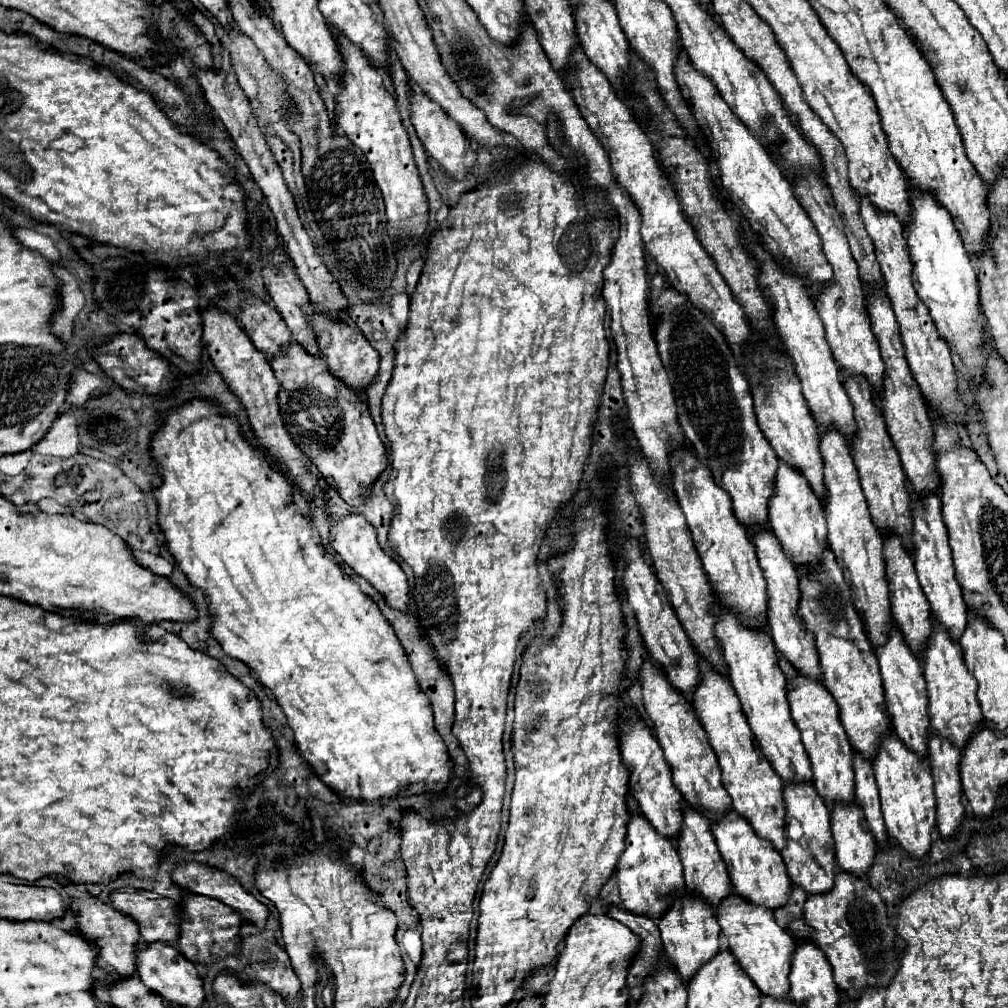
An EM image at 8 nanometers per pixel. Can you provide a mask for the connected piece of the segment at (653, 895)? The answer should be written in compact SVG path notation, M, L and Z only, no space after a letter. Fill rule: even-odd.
M632 814L626 830L626 848L620 854L618 866L614 870L616 884L620 888L620 898L626 910L650 918L662 916L662 910L684 892L682 880L682 864L678 860L678 852L674 852L672 838L662 836L642 814Z

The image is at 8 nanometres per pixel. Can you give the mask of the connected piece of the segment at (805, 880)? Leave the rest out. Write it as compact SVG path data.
M810 780L788 782L784 784L782 792L784 792L788 816L796 818L804 830L800 842L794 842L788 838L786 848L780 852L786 862L788 874L792 882L802 886L806 892L826 892L826 888L832 888L834 884L834 872L838 872L834 840L832 840L832 830L830 830L830 810Z

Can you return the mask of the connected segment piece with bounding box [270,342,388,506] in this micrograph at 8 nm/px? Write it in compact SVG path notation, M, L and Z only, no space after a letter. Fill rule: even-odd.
M290 342L288 348L280 350L272 358L270 364L272 364L272 370L276 374L276 380L280 382L280 396L278 396L280 412L282 412L286 430L290 432L294 444L316 464L316 468L326 478L326 482L330 486L334 486L348 504L352 504L352 506L362 504L364 496L368 494L370 484L378 478L378 474L388 464L386 448L384 448L384 442L380 440L380 436L376 432L368 404L356 394L356 390L352 390L340 378L330 374L322 356L310 356L296 342Z

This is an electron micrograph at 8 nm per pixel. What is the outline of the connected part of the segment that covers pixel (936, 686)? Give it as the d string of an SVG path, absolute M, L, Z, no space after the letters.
M934 620L932 632L924 644L922 664L928 684L928 714L932 730L948 738L956 748L964 748L968 736L972 736L972 732L984 720L976 700L978 684L974 684L974 676L970 676L970 672L966 672L966 666L962 664L962 650L958 648L958 642L938 620Z

